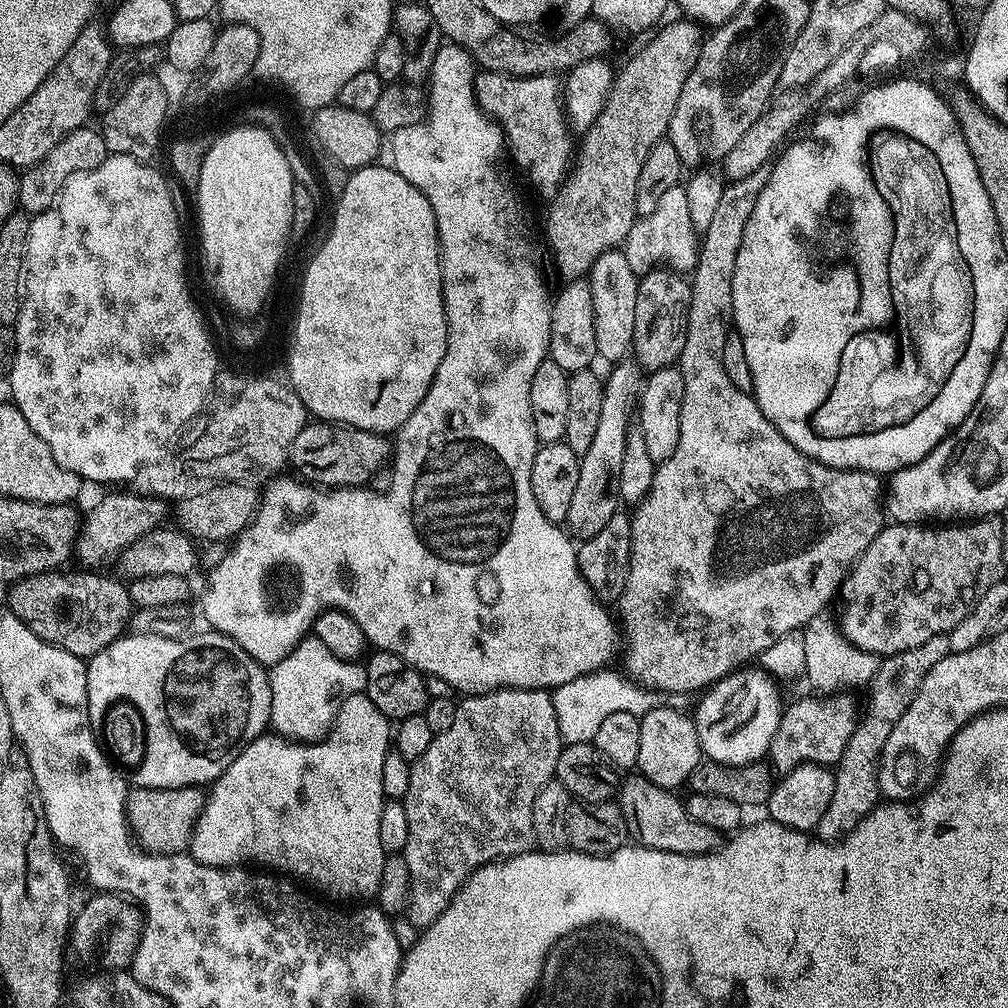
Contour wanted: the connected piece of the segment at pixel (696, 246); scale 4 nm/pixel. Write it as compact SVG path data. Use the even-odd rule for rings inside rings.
M675 184L666 190L653 212L637 218L634 226L630 226L630 234L624 239L622 251L626 254L626 262L630 262L630 270L634 270L638 278L661 266L669 266L681 274L691 274L696 271L700 260L701 241L701 233L690 218L686 190Z

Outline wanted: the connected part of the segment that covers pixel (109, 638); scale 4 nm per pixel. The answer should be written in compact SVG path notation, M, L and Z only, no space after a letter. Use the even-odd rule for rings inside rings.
M53 570L45 572L39 576L30 576L27 580L21 580L11 585L10 592L12 592L12 604L10 604L10 611L19 618L24 624L27 624L28 629L35 634L38 638L42 638L48 644L57 644L60 648L65 648L70 654L79 656L81 658L91 658L101 652L106 646L110 646L115 640L120 639L129 631L132 623L132 615L134 613L134 605L130 594L128 593L128 584L125 581L115 580L112 576L104 576L108 574L101 574L96 570L86 570L81 572L78 576L63 576L63 571Z

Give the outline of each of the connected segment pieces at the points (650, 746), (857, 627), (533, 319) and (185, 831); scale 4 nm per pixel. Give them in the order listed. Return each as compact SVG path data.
M657 706L640 717L641 736L638 737L639 775L659 788L680 790L687 785L690 774L702 762L696 721L691 715L679 712L676 708Z
M999 515L985 516L971 522L952 522L947 526L897 524L892 522L881 528L880 533L874 538L874 542L870 542L870 546L866 546L866 550L852 565L851 570L848 571L848 577L845 578L842 585L844 609L840 612L838 627L845 639L858 650L885 658L896 655L900 651L910 650L911 647L918 647L922 645L922 642L929 641L933 636L942 635L949 632L954 626L958 626L958 622L962 622L962 618L966 618L966 614L970 614L970 610L974 610L978 598L982 598L982 594L986 594L986 590L990 590L990 586L994 586L994 582L1005 579L1004 564L1006 564L1006 558L1002 554L1002 542L1006 538L1006 532L1004 532L1004 524L1000 519Z
M451 42L441 43L438 54L434 54L432 75L426 84L427 117L421 124L406 126L390 136L391 167L395 168L398 174L402 174L402 178L406 178L410 186L417 188L426 198L426 202L430 202L430 210L434 210L444 275L444 313L448 323L448 345L442 358L442 366L438 366L438 374L434 374L434 382L430 390L426 390L426 398L422 398L414 414L410 414L410 418L395 433L394 446L395 449L397 446L398 452L396 454L395 451L394 454L396 469L392 472L392 485L389 486L388 493L379 496L378 493L371 492L371 487L368 486L323 490L294 478L273 479L269 483L273 484L268 489L263 489L255 520L235 537L234 545L229 549L226 558L211 569L209 576L212 577L209 578L208 589L204 592L204 614L209 622L207 625L221 632L223 636L229 636L259 664L271 666L290 655L296 645L311 633L316 615L325 608L337 608L350 614L350 618L358 622L365 641L373 649L402 658L424 676L442 678L442 682L451 686L453 693L464 696L481 696L484 692L495 692L498 688L557 688L566 682L574 682L574 678L582 678L591 672L607 669L611 665L608 663L616 656L616 643L619 640L621 643L622 632L618 627L617 617L608 613L609 605L596 595L578 570L577 545L573 537L561 525L552 524L550 518L542 514L542 506L538 506L538 498L534 498L534 490L530 490L530 470L534 466L538 447L534 418L530 414L530 381L534 379L538 366L542 366L542 362L549 359L553 297L550 294L548 296L548 284L544 281L543 270L540 269L540 252L532 241L532 232L528 229L524 208L520 205L511 182L500 173L500 159L505 159L506 156L504 134L494 120L484 115L480 103L476 101L477 75L477 65L469 52L464 52L462 46Z
M203 787L132 788L128 794L128 825L147 851L158 854L184 854L189 851L192 835L204 810L206 792Z

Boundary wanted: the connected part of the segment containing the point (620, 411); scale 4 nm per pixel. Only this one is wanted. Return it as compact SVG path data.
M625 358L613 363L611 368L612 373L604 380L602 419L598 421L598 431L594 434L590 450L580 457L578 487L570 501L570 514L566 521L571 535L581 541L598 534L598 530L602 530L602 526L606 526L606 522L610 522L610 518L614 518L621 507L618 474L622 474L622 458L626 455L628 434L638 412L646 379L645 369L635 358Z

